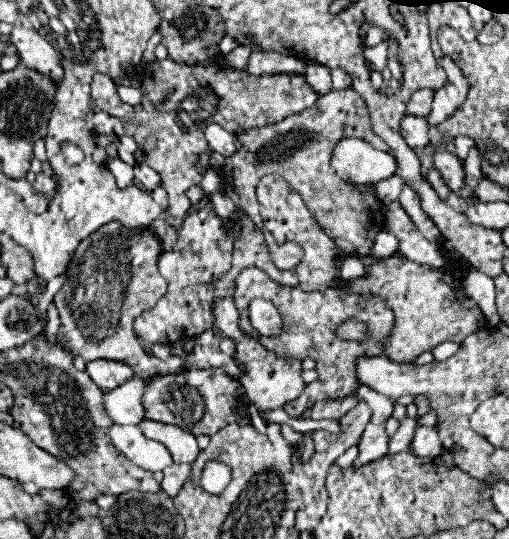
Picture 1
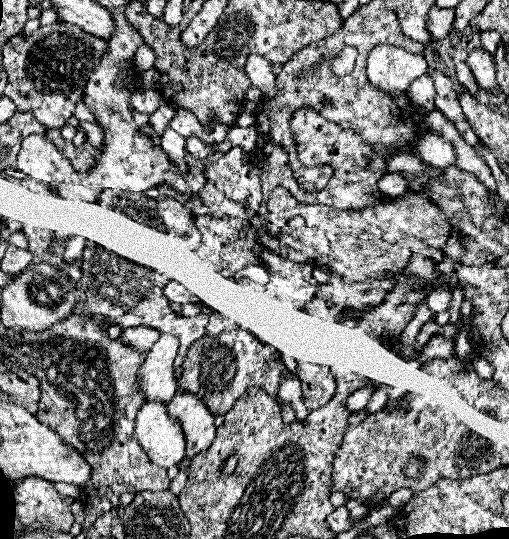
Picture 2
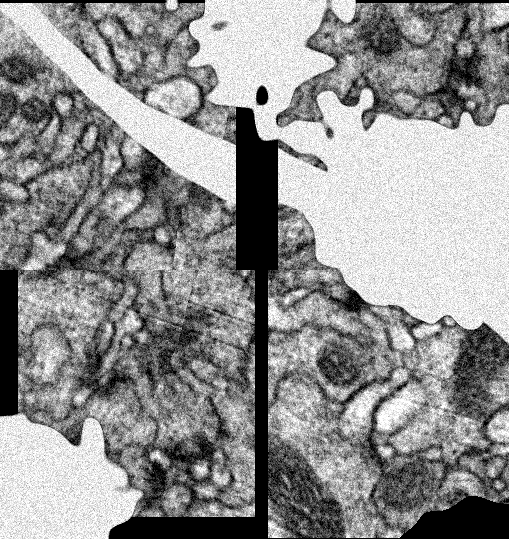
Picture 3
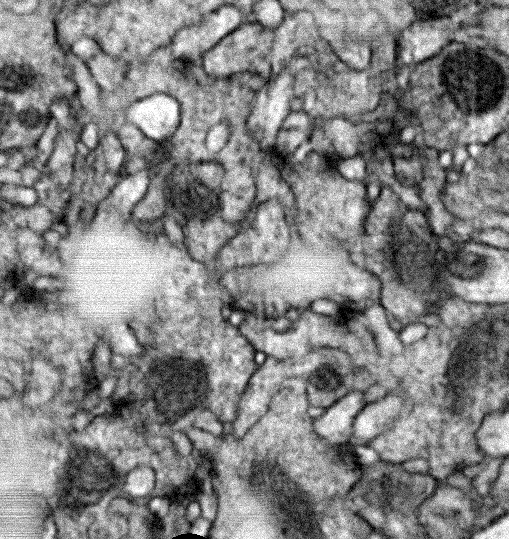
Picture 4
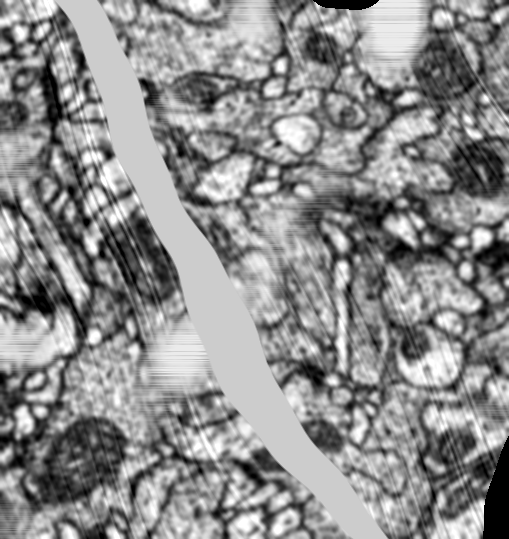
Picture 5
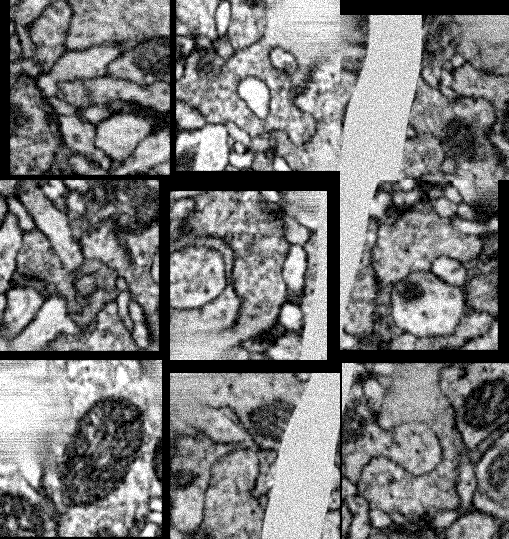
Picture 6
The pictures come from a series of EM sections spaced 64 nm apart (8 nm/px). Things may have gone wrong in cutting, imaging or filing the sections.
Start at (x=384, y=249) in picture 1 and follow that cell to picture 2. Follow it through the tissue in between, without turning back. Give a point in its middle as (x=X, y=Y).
(x=434, y=152)

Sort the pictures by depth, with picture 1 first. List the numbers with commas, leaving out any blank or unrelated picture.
1, 2, 3, 4, 5, 6

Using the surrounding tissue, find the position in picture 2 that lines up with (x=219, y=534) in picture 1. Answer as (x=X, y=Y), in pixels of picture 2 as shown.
(x=229, y=522)

